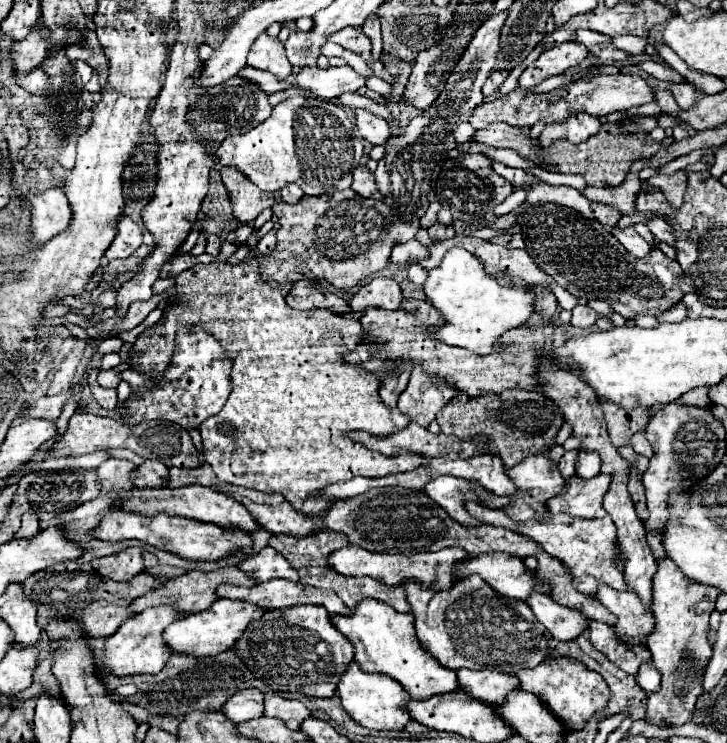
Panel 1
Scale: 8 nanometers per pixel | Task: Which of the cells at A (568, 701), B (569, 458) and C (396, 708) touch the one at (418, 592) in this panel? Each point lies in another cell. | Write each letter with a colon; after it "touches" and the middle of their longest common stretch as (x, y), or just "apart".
A: touches (532, 668)
B: apart
C: apart

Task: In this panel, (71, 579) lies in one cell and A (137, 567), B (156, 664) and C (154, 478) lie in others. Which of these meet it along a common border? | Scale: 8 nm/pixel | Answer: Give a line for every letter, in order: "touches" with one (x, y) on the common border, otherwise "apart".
A: touches (111, 579)
B: touches (121, 625)
C: apart

